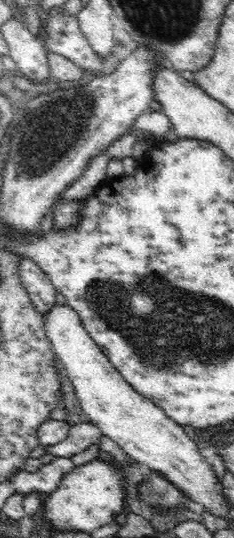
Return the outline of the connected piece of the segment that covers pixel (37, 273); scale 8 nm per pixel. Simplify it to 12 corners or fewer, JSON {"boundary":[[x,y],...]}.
{"boundary":[[30,258],[20,262],[21,282],[42,316],[60,296]]}

